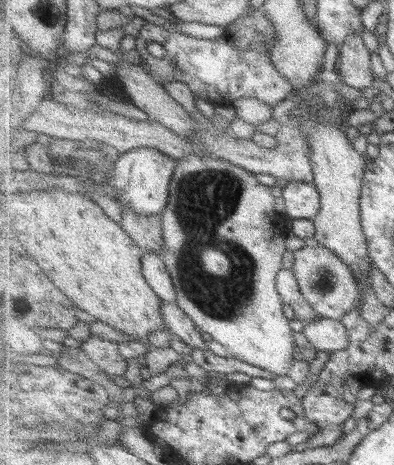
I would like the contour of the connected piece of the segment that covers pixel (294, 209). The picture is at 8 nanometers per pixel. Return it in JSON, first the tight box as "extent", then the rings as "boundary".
{"extent":[282,183,321,221],"boundary":[[[285,183],[282,197],[286,206],[285,214],[293,221],[297,219],[313,220],[320,213],[321,196],[315,184]]]}

